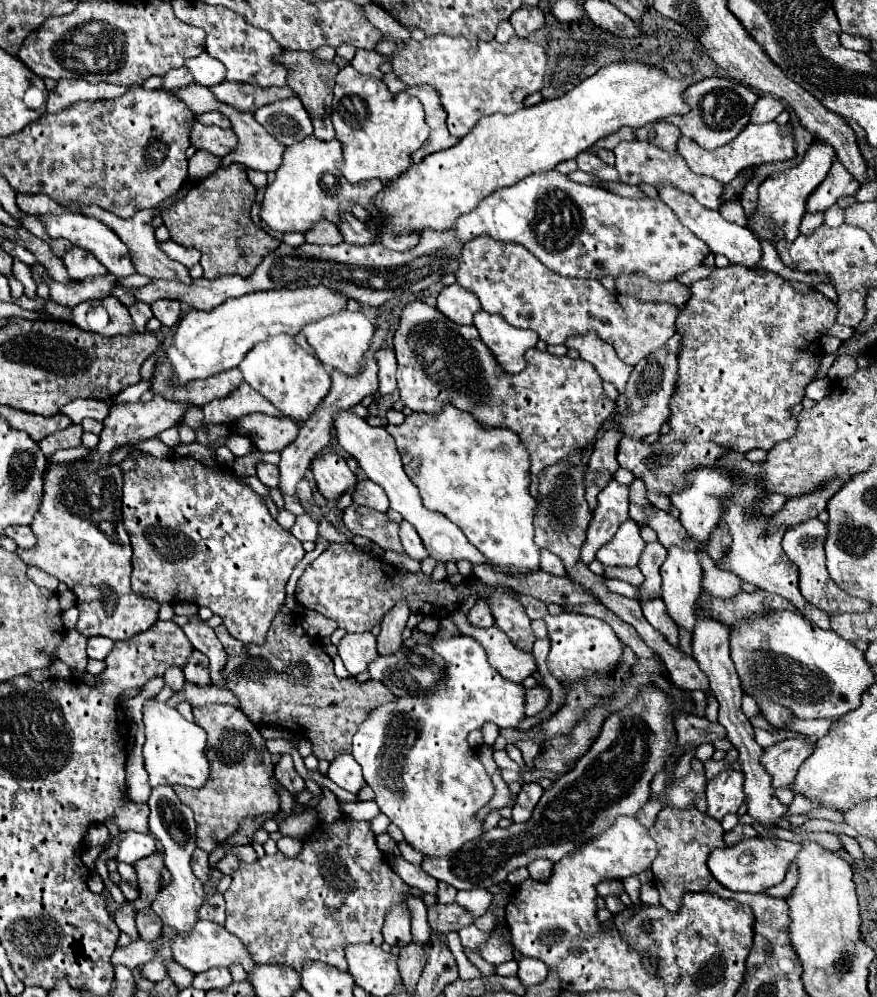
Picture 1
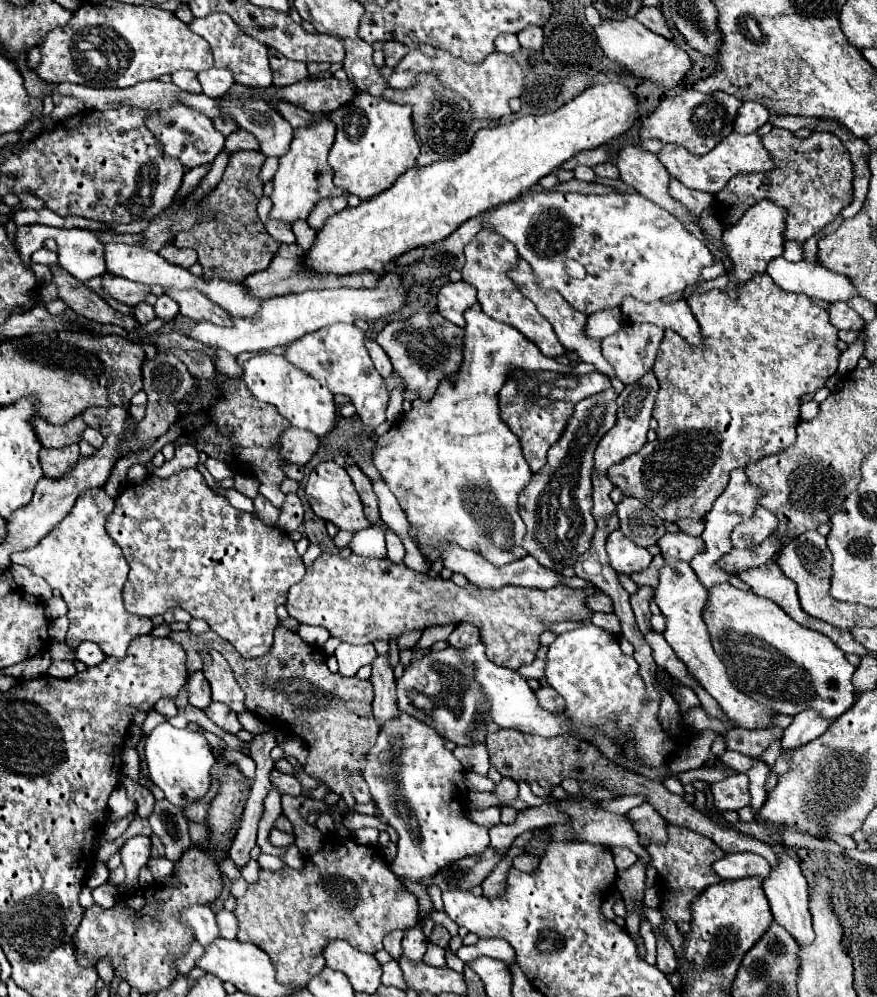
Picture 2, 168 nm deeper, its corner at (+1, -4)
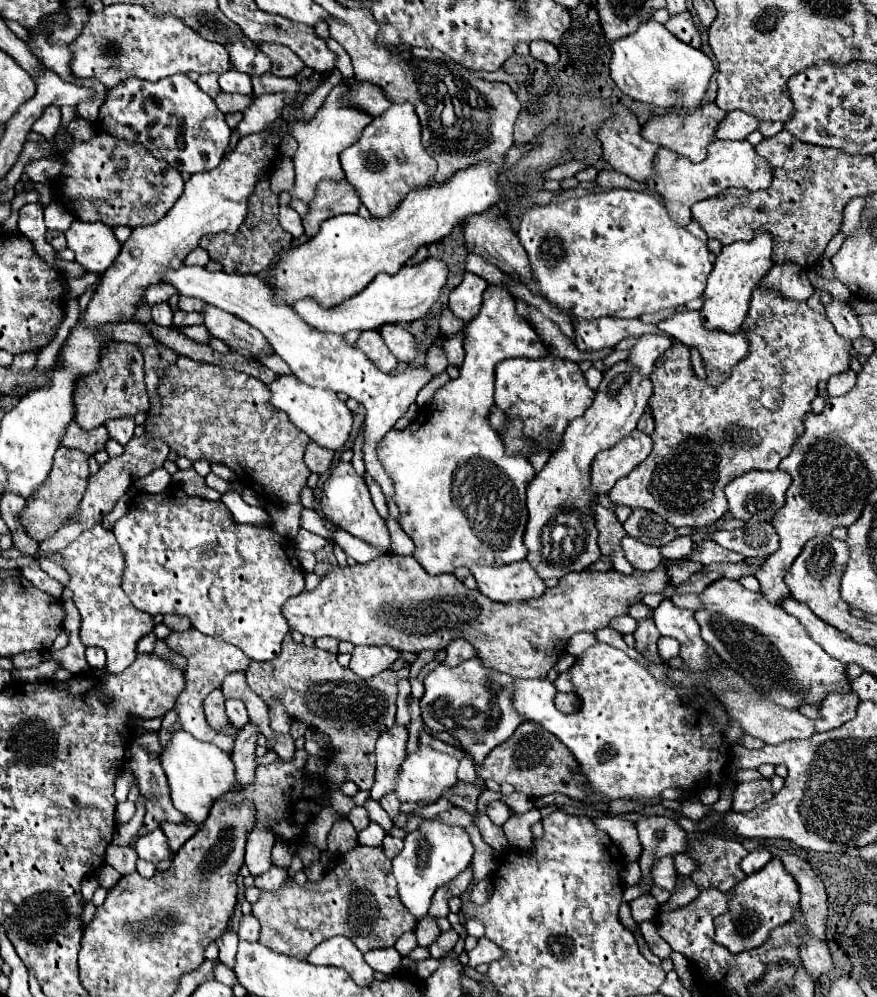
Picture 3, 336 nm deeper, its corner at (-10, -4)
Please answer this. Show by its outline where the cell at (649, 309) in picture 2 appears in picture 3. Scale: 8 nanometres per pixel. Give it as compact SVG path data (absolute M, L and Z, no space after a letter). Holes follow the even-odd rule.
M682 310L682 312L678 312L678 314L674 314L674 316L666 318L666 320L662 320L662 322L658 324L658 328L660 328L662 332L666 332L666 334L678 338L682 344L686 344L686 346L694 346L694 348L702 354L702 360L706 362L708 378L718 380L718 384L724 382L724 380L730 376L732 368L734 368L740 360L744 360L744 356L748 354L748 344L750 344L750 342L748 342L746 336L742 336L742 332L738 332L738 334L708 332L708 330L702 326L700 312L698 312L698 310L694 310L694 312L686 312L686 310ZM712 368L718 368L720 372L712 372Z

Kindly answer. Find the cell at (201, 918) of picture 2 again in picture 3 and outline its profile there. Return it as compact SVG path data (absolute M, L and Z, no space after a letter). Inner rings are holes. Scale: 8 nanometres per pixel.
M226 930L218 940L218 948L220 948L220 962L228 968L234 968L236 964L236 948L238 948L238 936L230 930Z

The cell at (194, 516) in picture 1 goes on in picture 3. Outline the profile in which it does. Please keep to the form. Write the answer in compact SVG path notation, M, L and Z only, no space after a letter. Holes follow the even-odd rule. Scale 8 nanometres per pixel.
M170 486L160 494L140 492L138 496L134 496L126 516L122 516L116 522L112 532L114 532L120 548L122 548L124 562L126 562L124 572L122 572L122 590L128 594L128 598L132 600L132 604L138 610L144 610L148 614L178 614L178 616L186 616L186 618L190 618L192 626L198 632L202 632L206 636L216 636L222 642L238 646L246 656L250 656L256 662L266 662L266 660L272 660L274 656L278 656L282 638L290 630L286 620L284 620L284 616L282 616L282 612L280 612L280 608L290 596L296 596L296 594L300 594L304 590L304 570L302 570L300 562L296 560L294 544L288 542L284 536L280 536L276 530L272 530L270 526L244 526L244 524L238 524L238 522L234 522L230 510L220 500L214 502L214 500L204 500L204 498L198 498L198 496L188 496L180 488Z

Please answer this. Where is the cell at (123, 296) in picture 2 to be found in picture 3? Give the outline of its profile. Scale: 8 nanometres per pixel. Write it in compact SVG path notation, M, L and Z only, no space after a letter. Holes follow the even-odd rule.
M164 282L162 284L154 284L154 286L150 286L146 290L146 302L150 306L160 304L160 302L168 302L168 298L174 296L174 294L178 294L178 290L172 284L164 284Z

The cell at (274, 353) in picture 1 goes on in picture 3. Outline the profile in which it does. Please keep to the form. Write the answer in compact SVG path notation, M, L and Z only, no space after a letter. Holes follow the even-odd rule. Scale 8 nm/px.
M278 376L278 380L268 388L272 392L270 402L274 404L274 408L284 410L290 422L296 424L298 430L308 434L308 438L314 440L318 446L328 450L340 450L346 444L352 430L352 412L334 392L306 386L296 376Z

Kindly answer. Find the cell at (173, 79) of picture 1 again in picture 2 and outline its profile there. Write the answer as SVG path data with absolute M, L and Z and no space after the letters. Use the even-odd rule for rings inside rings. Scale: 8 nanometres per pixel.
M177 70L171 74L171 78L173 78L173 84L177 84L179 88L183 88L187 92L201 92L197 74L191 70Z

